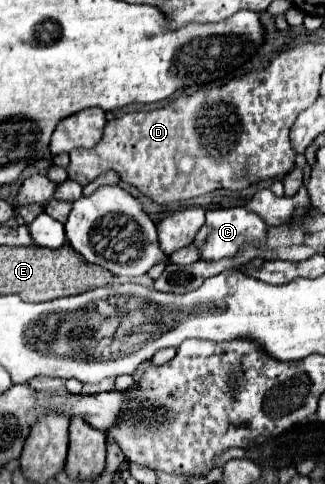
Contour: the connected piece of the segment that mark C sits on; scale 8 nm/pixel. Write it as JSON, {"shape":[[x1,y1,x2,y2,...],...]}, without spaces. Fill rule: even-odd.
{"shape":[[244,206,208,210,206,222,194,238,194,246,198,248,200,258,206,262,216,262,222,258,234,258,246,244,260,246,262,242,266,242,266,224,262,222,262,218,258,214,252,214]]}

